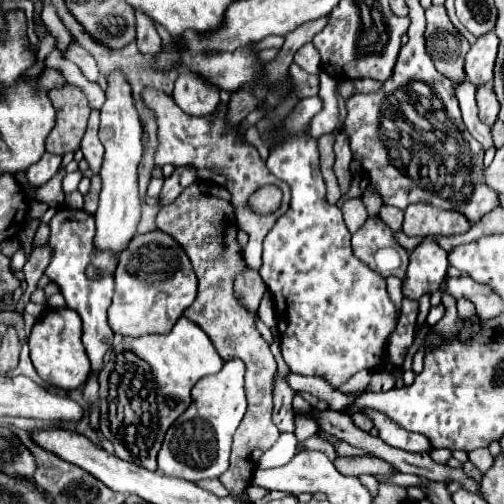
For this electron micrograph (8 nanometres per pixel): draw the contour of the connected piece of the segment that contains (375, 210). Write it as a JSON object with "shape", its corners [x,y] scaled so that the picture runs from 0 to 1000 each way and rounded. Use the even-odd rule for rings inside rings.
{"shape":[[[730,371],[720,383],[718,399],[734,431],[750,429],[760,401],[756,391],[748,383],[742,383],[734,371]]]}

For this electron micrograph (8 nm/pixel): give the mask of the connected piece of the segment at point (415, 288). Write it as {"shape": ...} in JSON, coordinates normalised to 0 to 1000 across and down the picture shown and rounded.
{"shape":[[[843,470],[812,506],[808,546],[800,554],[800,589],[831,597],[835,585],[863,581],[887,550],[887,530],[887,502],[859,470]]]}

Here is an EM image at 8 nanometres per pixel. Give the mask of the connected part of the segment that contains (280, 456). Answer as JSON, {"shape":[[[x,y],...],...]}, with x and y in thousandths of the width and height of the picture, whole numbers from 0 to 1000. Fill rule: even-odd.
{"shape":[[[558,859],[554,875],[518,903],[510,927],[518,931],[542,931],[542,927],[554,927],[554,923],[565,923],[581,903],[585,903],[585,883],[589,883],[589,871],[581,859]]]}

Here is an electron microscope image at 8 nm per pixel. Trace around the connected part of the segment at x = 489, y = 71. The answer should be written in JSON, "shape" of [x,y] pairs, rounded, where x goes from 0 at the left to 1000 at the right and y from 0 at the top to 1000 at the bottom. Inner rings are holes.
{"shape":[[[978,62],[946,77],[942,89],[935,89],[923,113],[923,149],[942,173],[974,165],[986,93],[990,93],[990,77],[978,69]]]}

